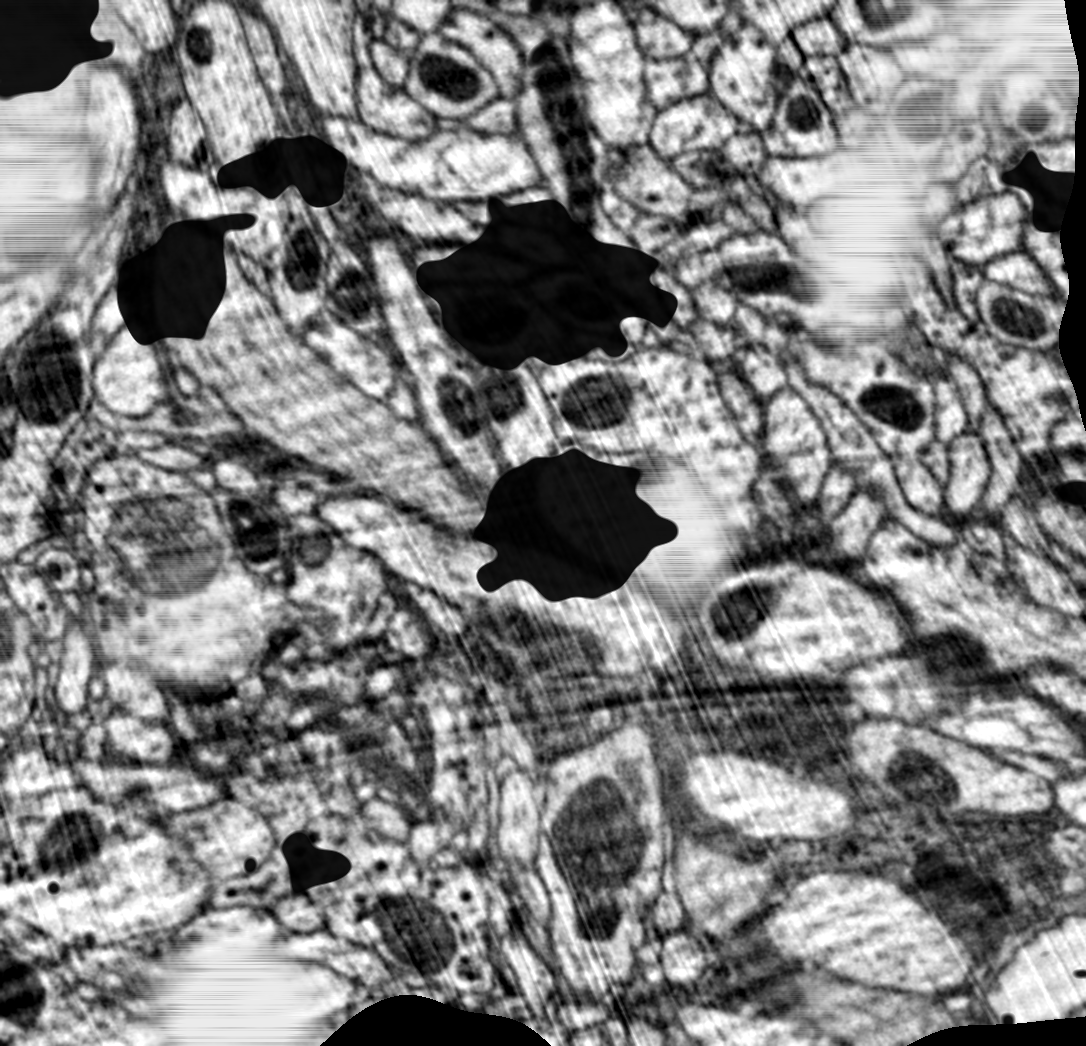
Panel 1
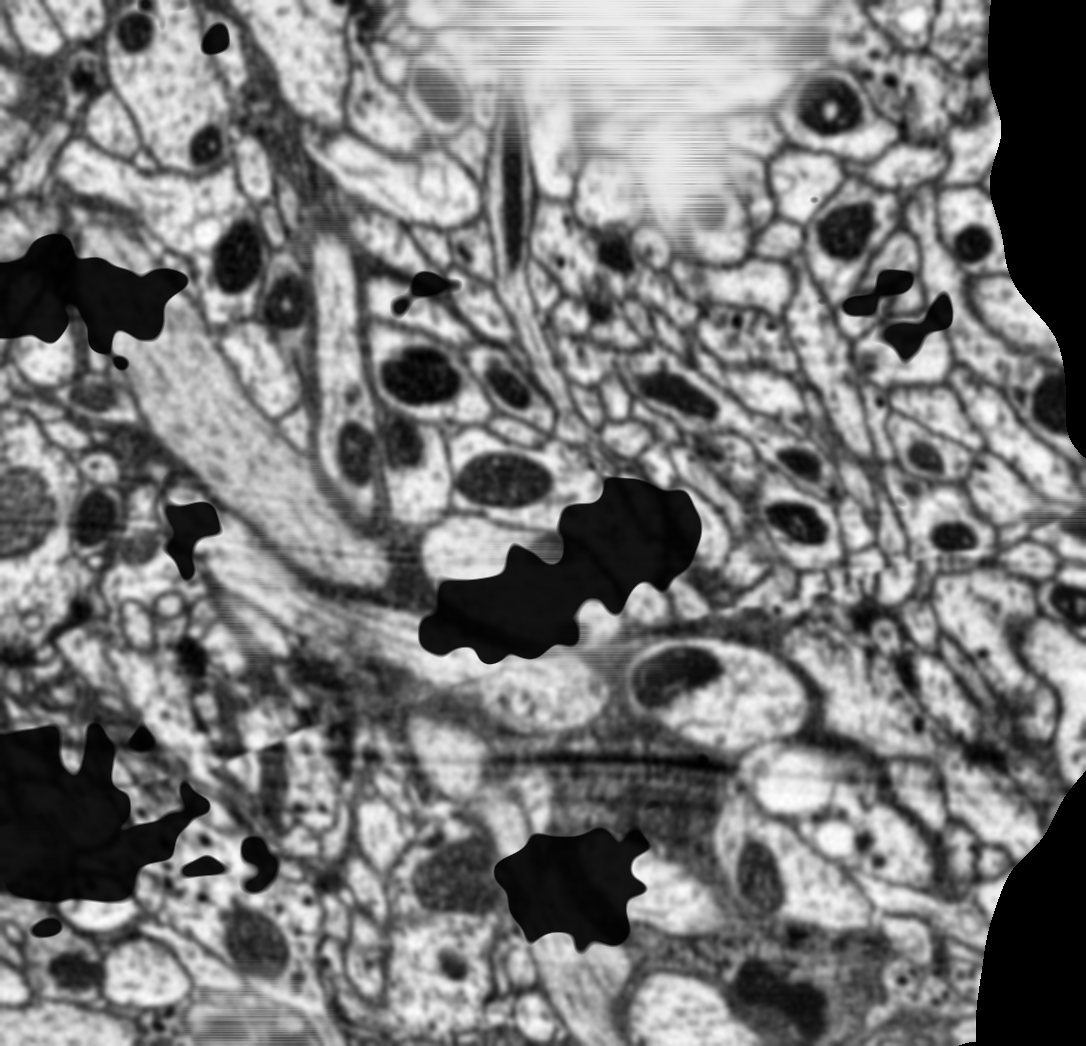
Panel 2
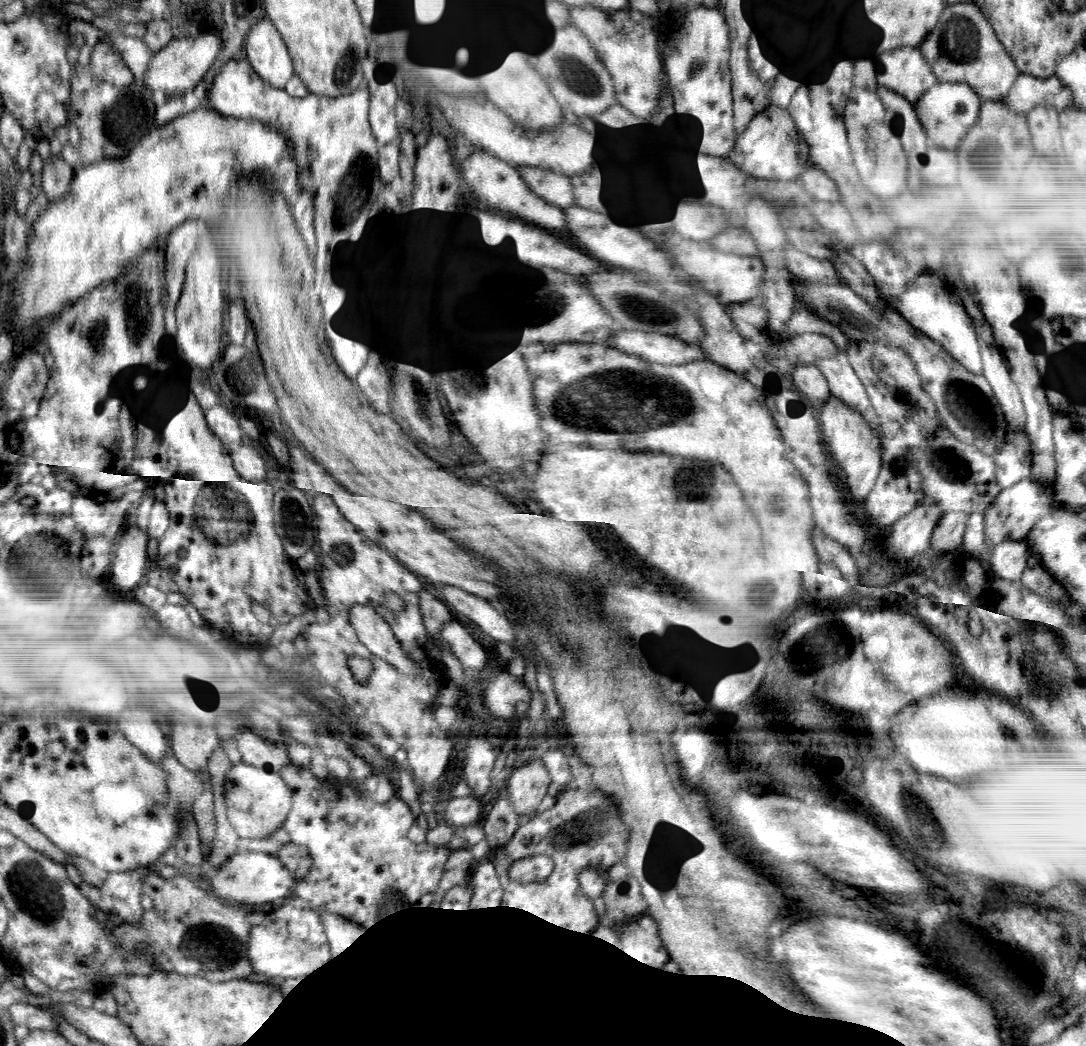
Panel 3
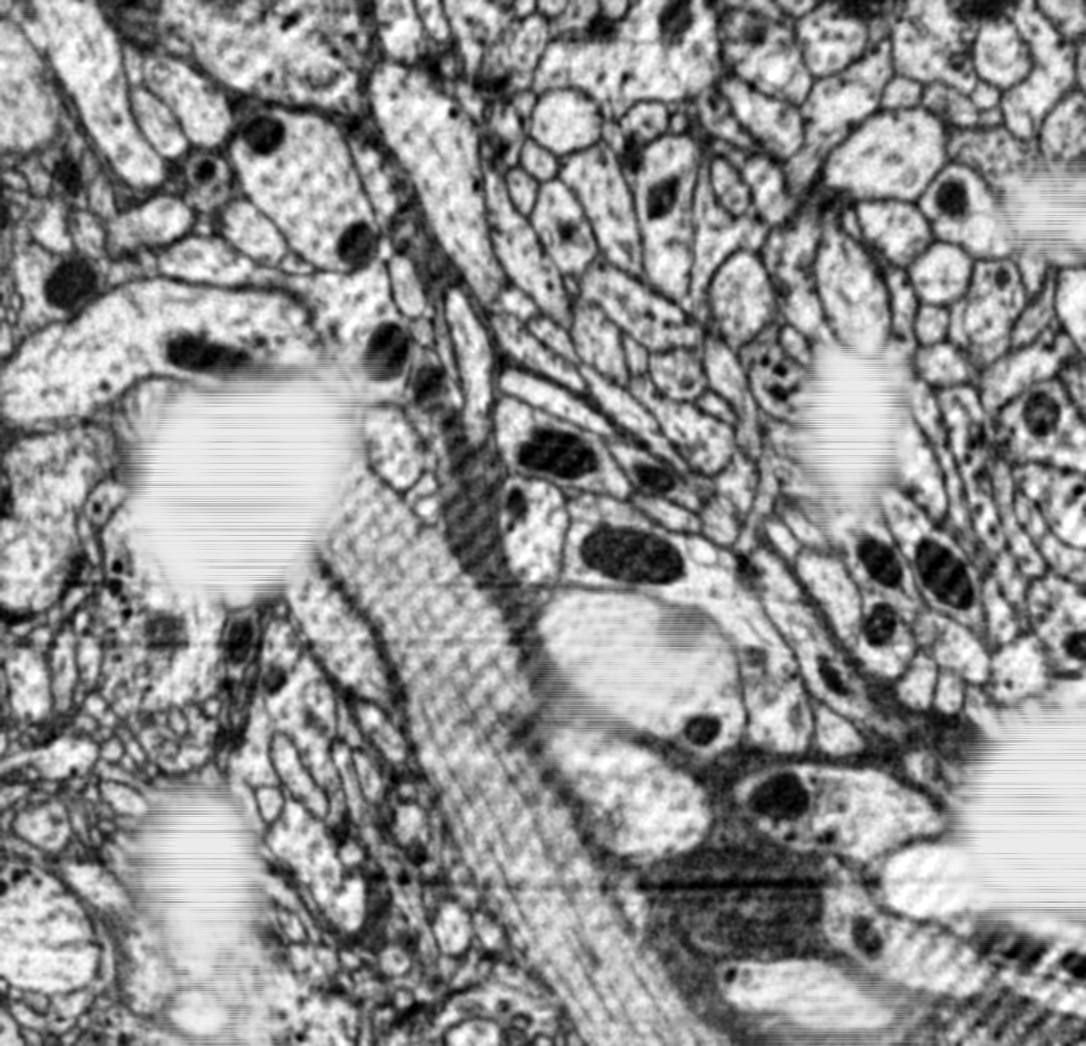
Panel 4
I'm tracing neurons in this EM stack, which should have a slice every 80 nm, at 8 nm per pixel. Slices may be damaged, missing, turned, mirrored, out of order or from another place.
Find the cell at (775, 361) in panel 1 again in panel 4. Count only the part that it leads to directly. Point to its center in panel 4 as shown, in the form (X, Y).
(784, 541)

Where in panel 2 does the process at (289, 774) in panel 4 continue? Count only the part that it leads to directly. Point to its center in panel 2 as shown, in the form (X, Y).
(136, 623)

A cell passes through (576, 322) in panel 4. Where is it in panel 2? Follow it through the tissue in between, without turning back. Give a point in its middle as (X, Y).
(476, 251)

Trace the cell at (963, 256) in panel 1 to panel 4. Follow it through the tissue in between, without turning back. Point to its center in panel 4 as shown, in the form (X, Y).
(1044, 425)

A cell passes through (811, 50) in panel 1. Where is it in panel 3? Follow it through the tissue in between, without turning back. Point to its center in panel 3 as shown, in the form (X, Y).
(905, 70)

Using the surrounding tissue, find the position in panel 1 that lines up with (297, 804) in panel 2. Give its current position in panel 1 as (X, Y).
(448, 781)

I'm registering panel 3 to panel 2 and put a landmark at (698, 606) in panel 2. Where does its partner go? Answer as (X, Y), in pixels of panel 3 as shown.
(832, 562)

